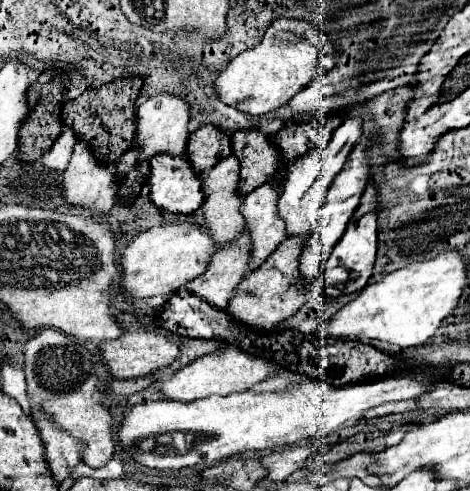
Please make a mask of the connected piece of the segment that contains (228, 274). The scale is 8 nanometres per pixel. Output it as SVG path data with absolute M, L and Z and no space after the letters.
M243 228L243 232L233 242L223 248L217 248L207 272L191 280L193 294L225 310L229 300L237 294L237 286L251 272L249 250L249 228Z

